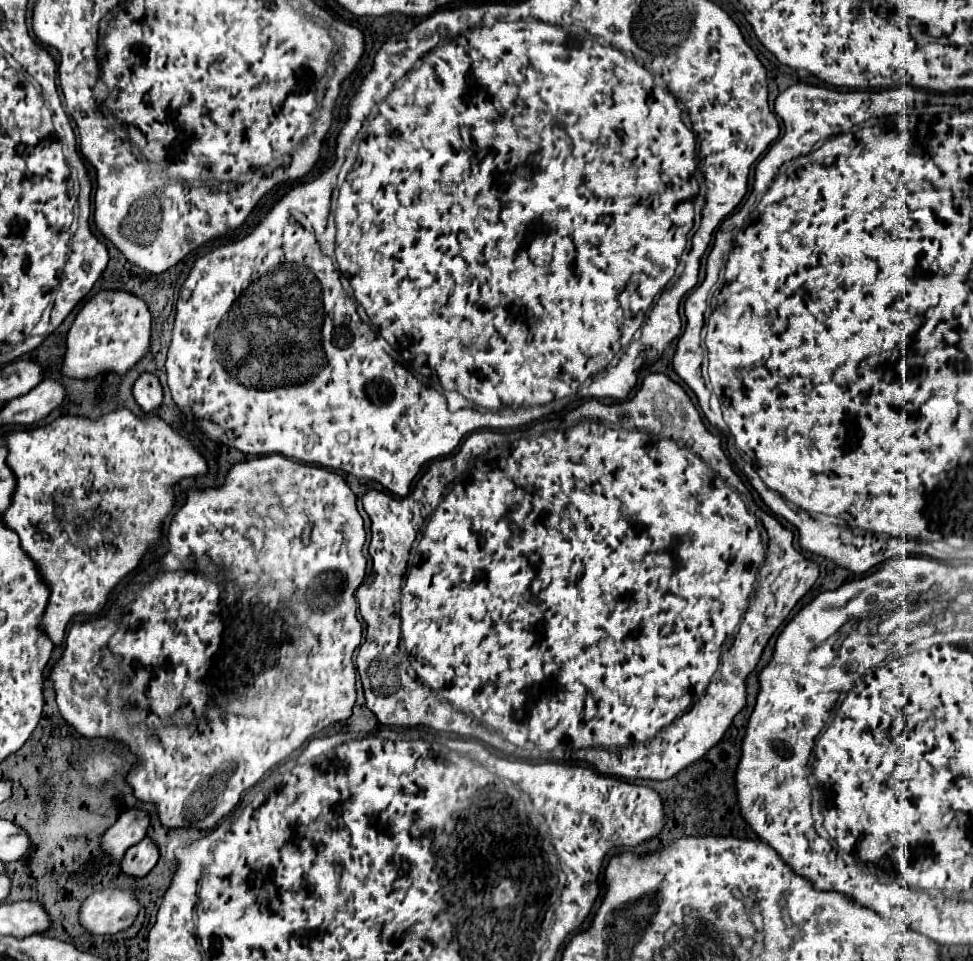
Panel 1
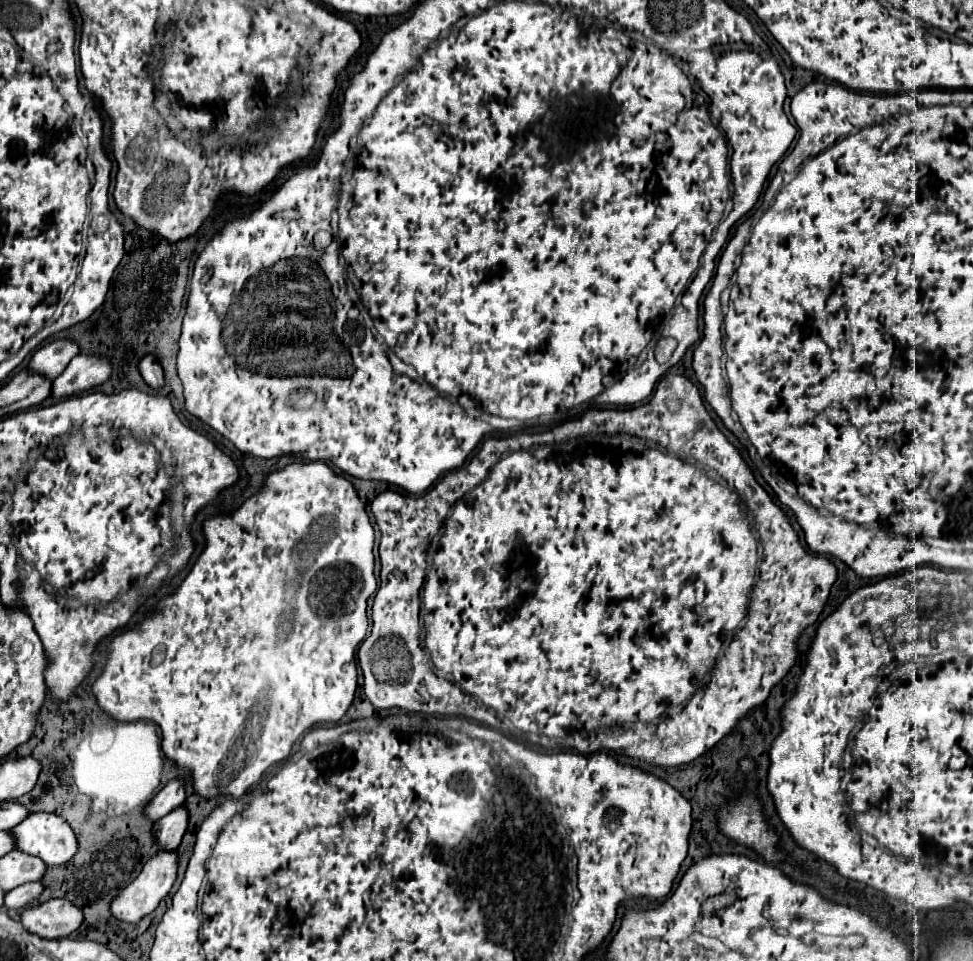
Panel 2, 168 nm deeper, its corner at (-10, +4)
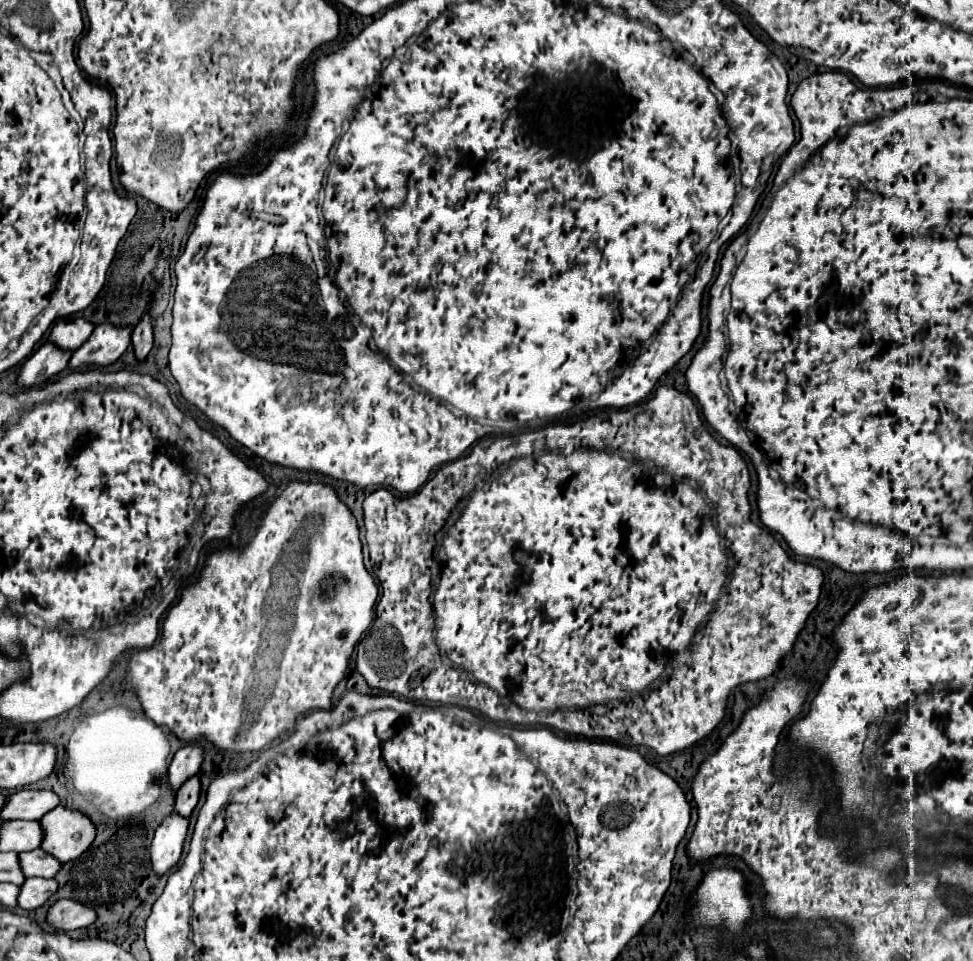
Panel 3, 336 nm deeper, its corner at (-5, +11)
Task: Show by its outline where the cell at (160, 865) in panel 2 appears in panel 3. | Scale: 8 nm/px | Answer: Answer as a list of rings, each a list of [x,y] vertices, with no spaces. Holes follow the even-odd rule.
[[[171,814],[155,830],[151,842],[151,866],[157,876],[163,876],[179,862],[183,852],[183,842],[187,836],[187,826],[189,820]]]

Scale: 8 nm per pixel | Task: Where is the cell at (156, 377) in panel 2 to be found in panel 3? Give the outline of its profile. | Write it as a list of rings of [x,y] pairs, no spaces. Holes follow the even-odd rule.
[[[143,316],[143,320],[135,326],[133,334],[131,334],[131,344],[133,344],[133,352],[137,356],[137,360],[145,360],[149,350],[153,348],[153,328],[151,328],[151,318]]]

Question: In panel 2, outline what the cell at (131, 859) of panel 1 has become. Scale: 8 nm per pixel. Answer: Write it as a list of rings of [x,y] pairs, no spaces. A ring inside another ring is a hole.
[[[184,805],[176,807],[166,817],[154,823],[154,835],[160,847],[178,847],[188,829],[188,811]]]

